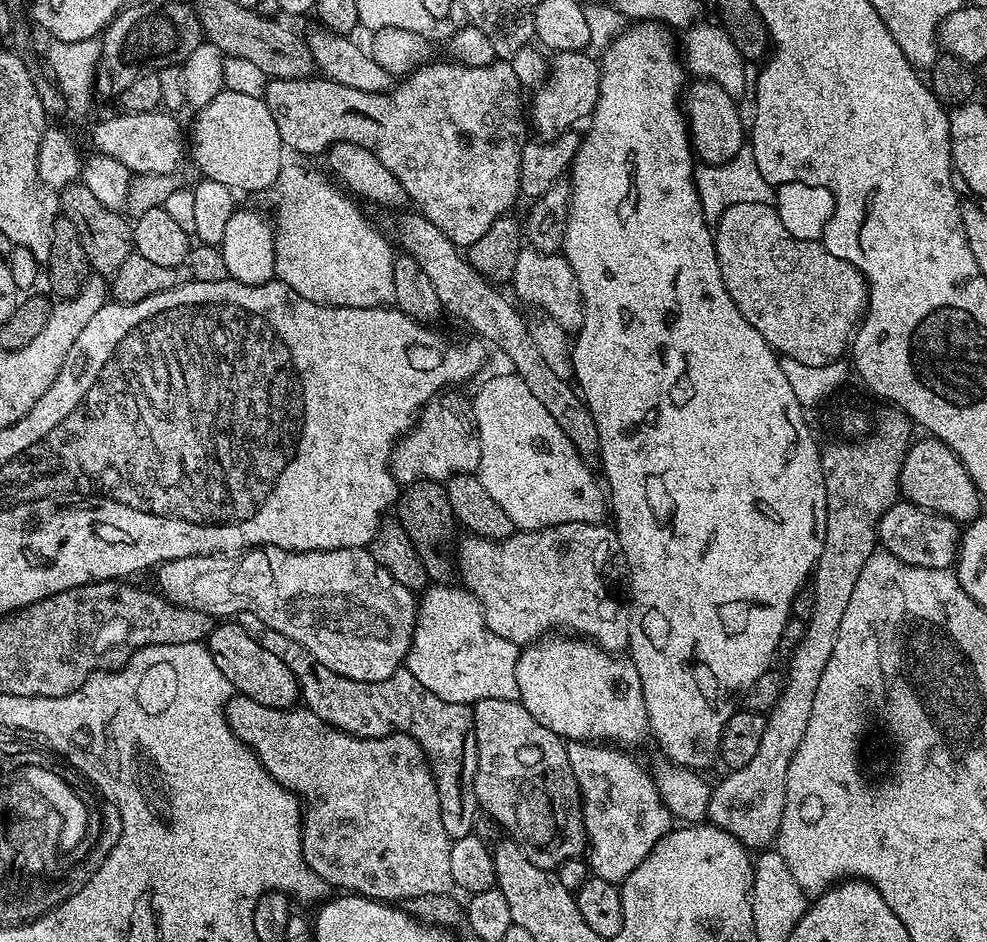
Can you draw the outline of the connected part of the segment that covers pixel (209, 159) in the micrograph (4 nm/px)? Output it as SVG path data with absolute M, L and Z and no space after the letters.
M224 88L195 115L188 134L188 152L205 179L220 182L237 193L269 191L275 185L286 154L278 126L263 98Z

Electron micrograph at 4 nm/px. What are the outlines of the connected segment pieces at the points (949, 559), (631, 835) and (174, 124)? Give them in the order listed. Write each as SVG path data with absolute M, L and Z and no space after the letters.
M900 498L882 514L878 529L878 544L883 551L903 564L922 566L923 568L951 569L956 563L960 551L961 525L948 516L940 516L937 512L927 512L917 504L909 504Z
M577 740L569 743L568 761L574 781L575 791L578 793L580 817L584 820L584 834L586 837L586 863L591 875L598 879L605 879L619 885L654 850L654 846L667 832L674 827L672 811L664 804L660 791L656 785L653 773L644 769L640 760L631 756L631 751L620 746L613 746L607 742L589 742Z
M163 110L154 112L121 113L98 123L92 130L92 145L97 151L122 162L135 175L173 175L182 154L186 152L186 138L175 115Z

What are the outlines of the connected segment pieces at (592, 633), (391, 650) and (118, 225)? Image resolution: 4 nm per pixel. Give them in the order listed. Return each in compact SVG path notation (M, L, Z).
M570 522L569 524L555 524L552 528L542 528L539 532L526 532L517 530L513 532L510 538L505 540L487 540L481 536L471 534L465 535L465 540L461 539L458 544L458 576L461 576L463 587L473 592L478 598L478 602L484 611L484 621L494 634L506 638L510 642L527 646L535 644L537 640L555 633L557 630L563 630L568 634L575 634L580 638L587 638L591 643L598 645L605 652L620 654L628 647L628 613L625 605L616 601L616 596L612 593L612 583L622 576L622 553L620 543L616 537L615 531L611 527L607 528L607 523L583 524L582 522Z
M245 548L235 554L219 552L213 556L168 560L159 565L156 574L155 587L169 604L198 610L213 618L236 618L242 612L258 614L265 626L278 630L278 634L286 634L286 638L294 638L294 642L301 644L322 666L354 682L382 682L390 678L390 674L401 671L408 659L416 625L417 597L380 568L368 548L317 552Z
M73 182L58 192L60 198L60 216L74 224L82 240L82 249L86 252L88 267L97 276L110 278L126 262L132 253L132 224L120 217L119 211L102 206L94 198L91 190L86 190L83 182Z

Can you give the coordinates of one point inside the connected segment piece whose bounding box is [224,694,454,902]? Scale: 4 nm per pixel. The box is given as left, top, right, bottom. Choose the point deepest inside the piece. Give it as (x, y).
(372, 828)

